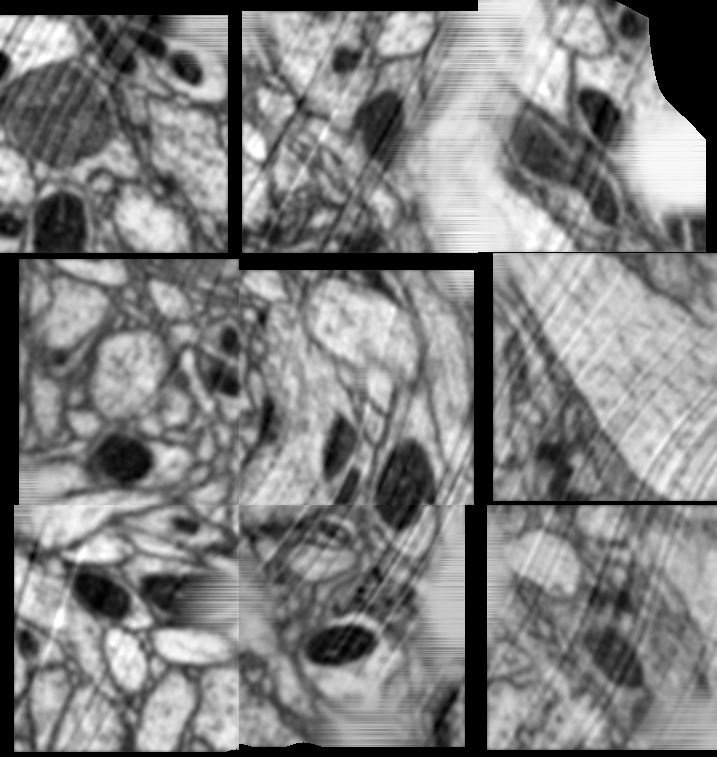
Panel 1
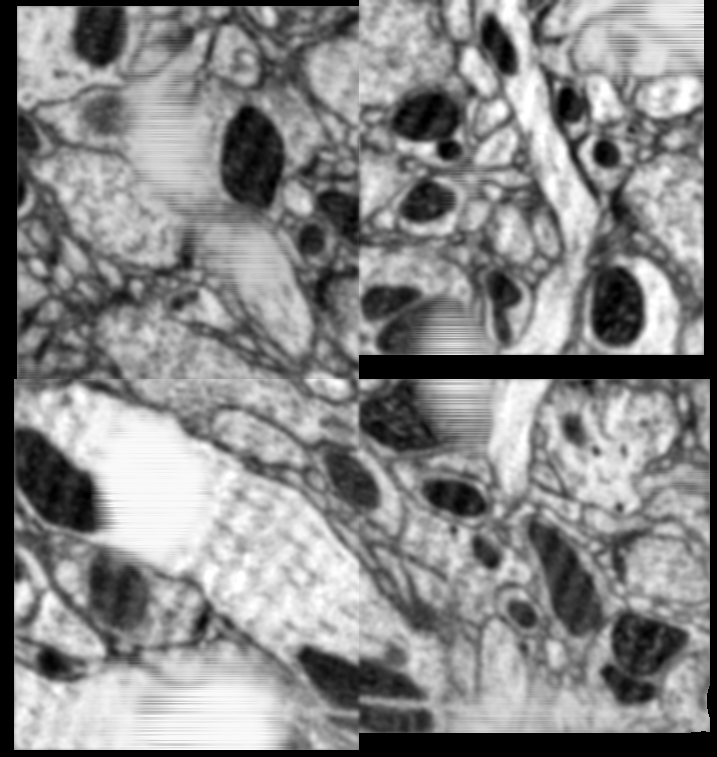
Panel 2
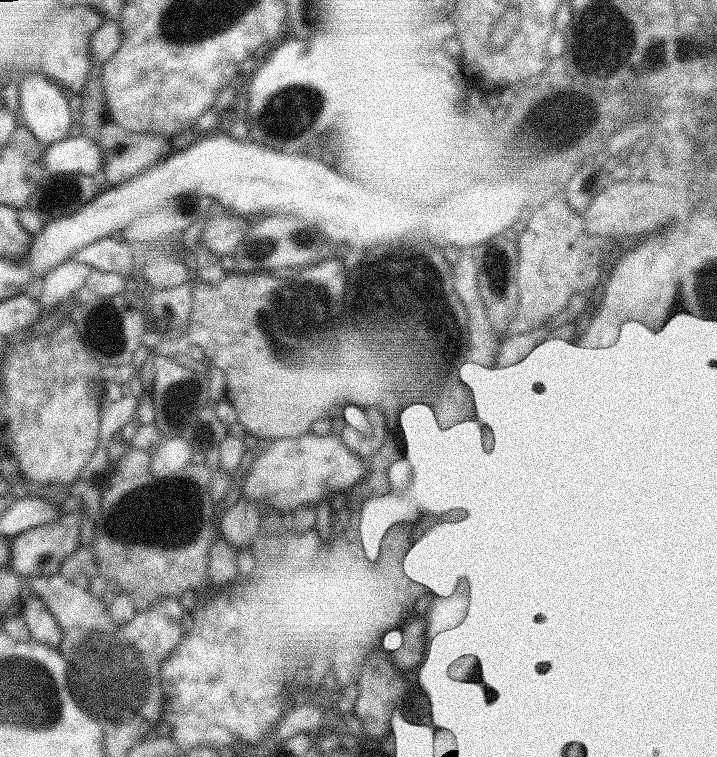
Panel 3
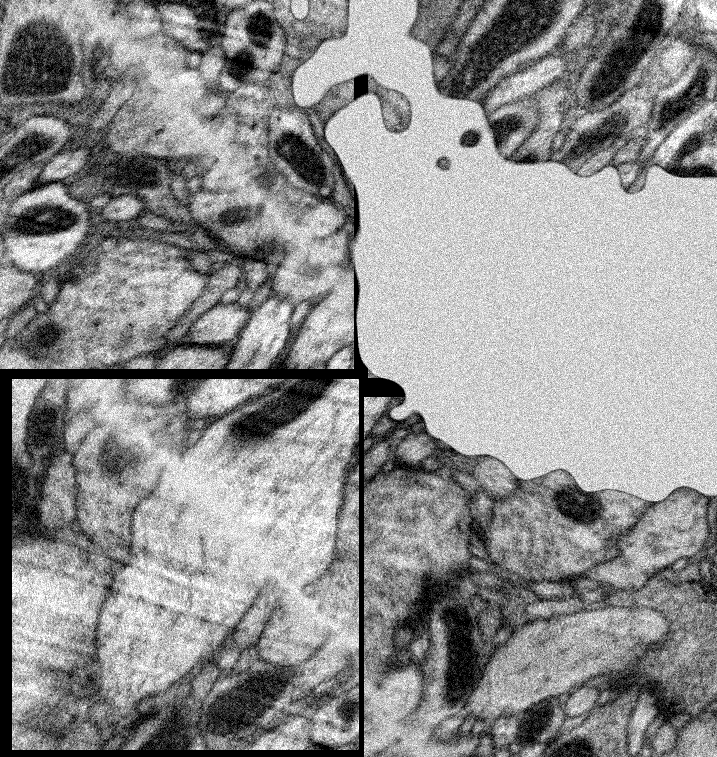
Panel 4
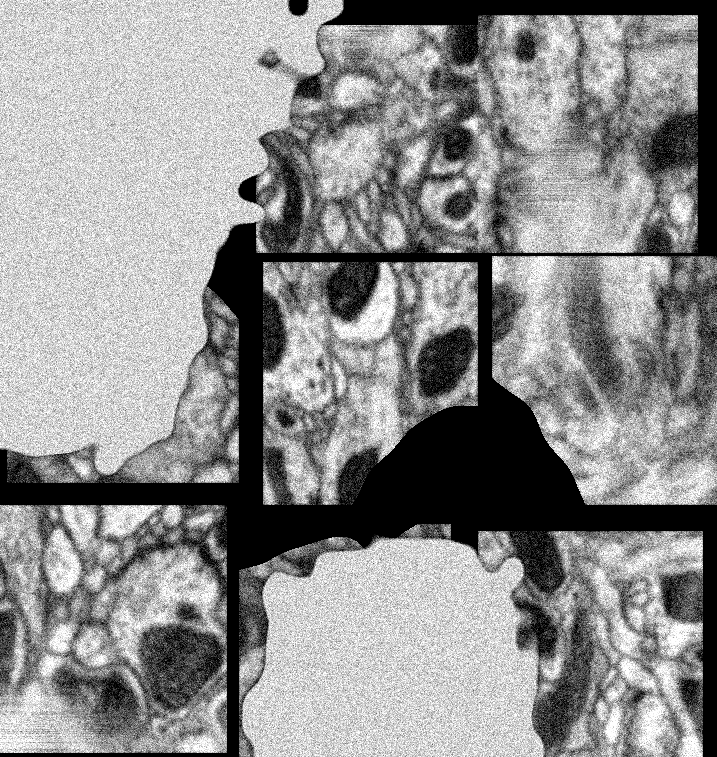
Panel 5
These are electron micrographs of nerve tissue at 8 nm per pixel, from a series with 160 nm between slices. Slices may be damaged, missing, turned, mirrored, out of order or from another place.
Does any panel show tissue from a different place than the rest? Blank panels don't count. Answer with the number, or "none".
none

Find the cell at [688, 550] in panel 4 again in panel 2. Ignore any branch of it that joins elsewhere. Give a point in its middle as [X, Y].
[107, 119]

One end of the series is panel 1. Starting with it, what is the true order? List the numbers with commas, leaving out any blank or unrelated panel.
1, 3, 2, 5, 4

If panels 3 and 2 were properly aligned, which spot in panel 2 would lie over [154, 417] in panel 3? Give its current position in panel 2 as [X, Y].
[349, 187]

